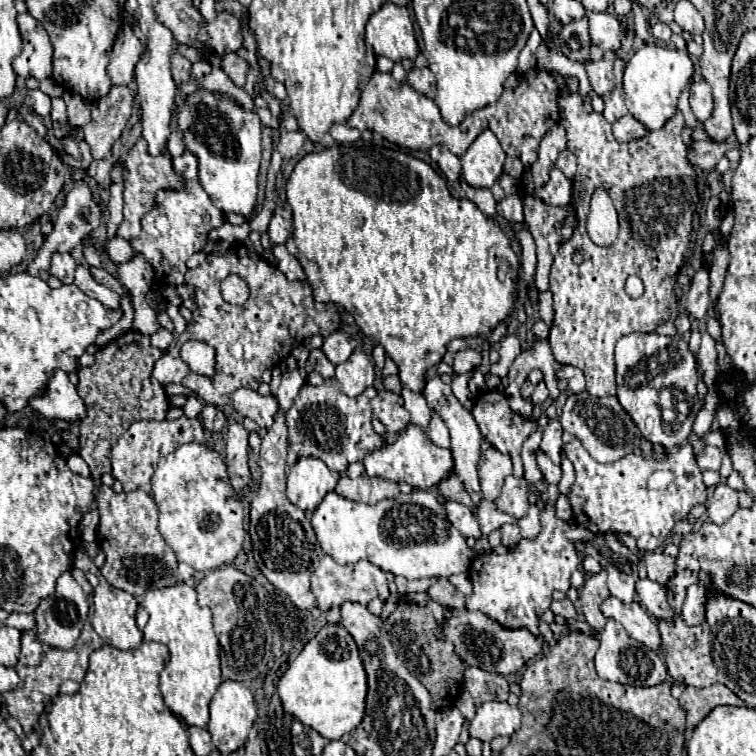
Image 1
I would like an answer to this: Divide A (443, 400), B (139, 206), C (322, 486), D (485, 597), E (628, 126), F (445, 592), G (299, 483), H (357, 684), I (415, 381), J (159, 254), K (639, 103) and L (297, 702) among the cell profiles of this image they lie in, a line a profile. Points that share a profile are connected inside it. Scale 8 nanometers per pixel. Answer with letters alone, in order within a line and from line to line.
A
B
C G
D
E
F
H L
I
J
K

